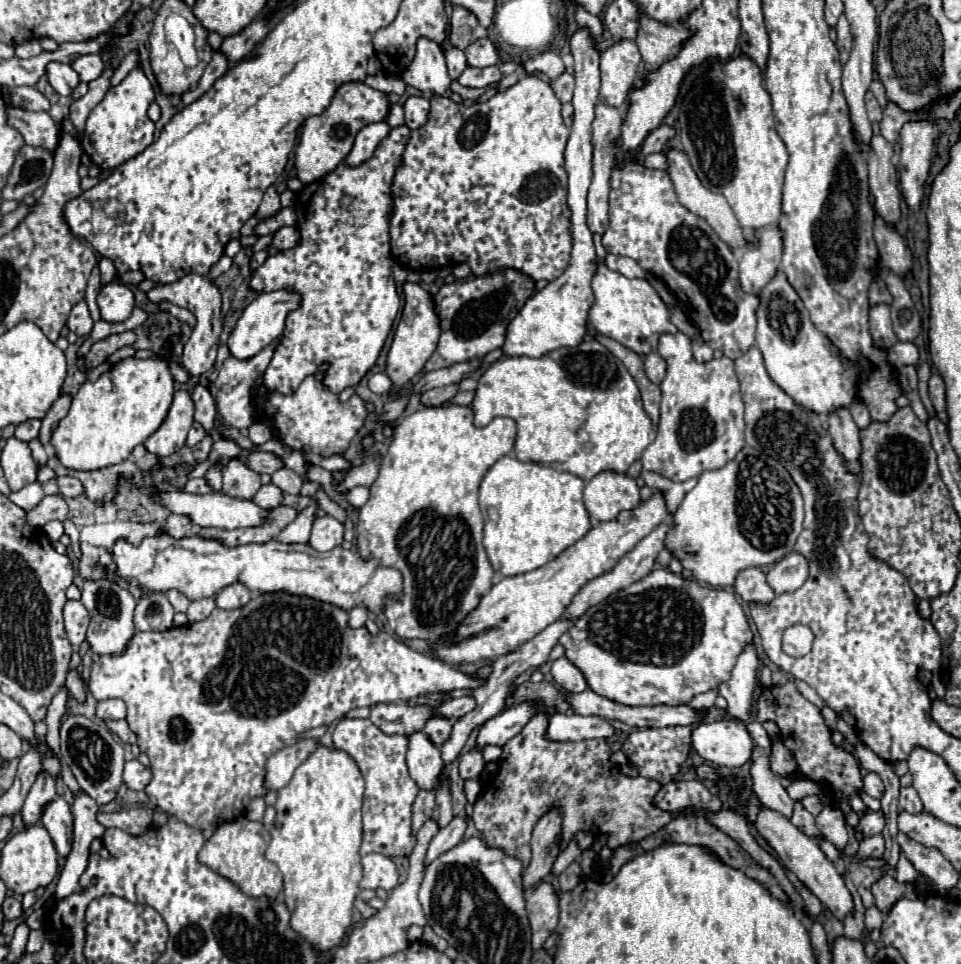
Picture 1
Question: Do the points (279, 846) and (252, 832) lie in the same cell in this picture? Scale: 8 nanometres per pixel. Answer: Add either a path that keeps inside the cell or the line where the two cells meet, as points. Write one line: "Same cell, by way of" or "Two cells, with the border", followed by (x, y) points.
Two cells, with the border (268, 825), (267, 830), (270, 832), (271, 841), (266, 849), (265, 856), (268, 861), (275, 863), (282, 872), (282, 895)

